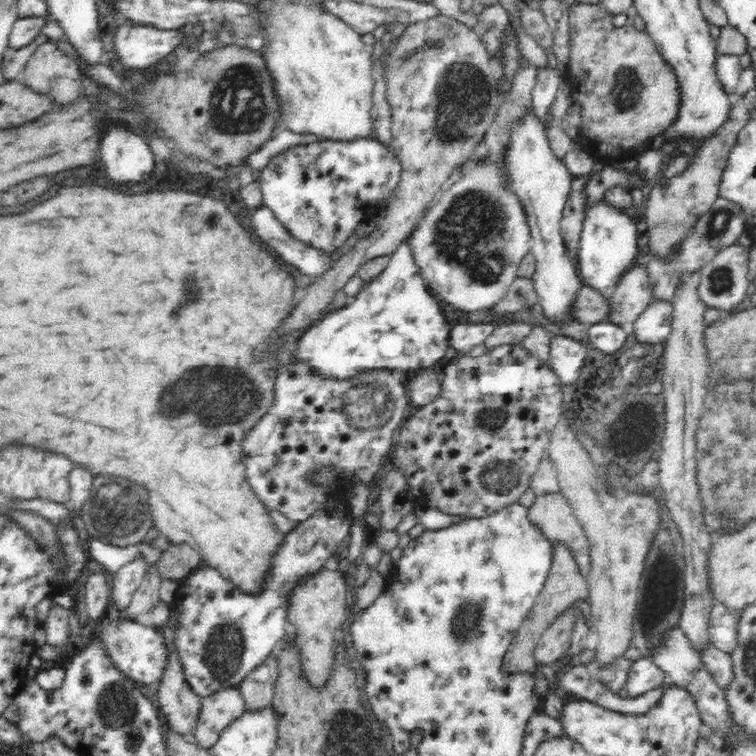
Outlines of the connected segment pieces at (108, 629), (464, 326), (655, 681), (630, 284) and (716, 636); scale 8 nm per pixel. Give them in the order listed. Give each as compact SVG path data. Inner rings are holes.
M132 619L112 620L112 622L105 620L100 633L96 632L96 638L100 641L108 659L112 661L112 667L140 686L147 686L161 679L168 654L164 643L165 636L162 629L143 626Z
M458 323L450 328L449 347L467 354L474 346L480 346L494 329L492 323Z
M649 657L635 660L627 679L625 688L629 697L638 697L652 692L651 690L662 689L662 686L669 682L668 674Z
M642 260L626 271L619 283L607 293L608 316L604 321L614 325L635 322L652 300L652 285Z
M716 603L708 624L709 642L724 652L732 652L737 644L737 625L739 616L724 605Z

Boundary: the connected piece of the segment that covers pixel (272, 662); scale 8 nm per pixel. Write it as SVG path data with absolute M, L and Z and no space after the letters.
M270 656L254 670L251 670L238 690L244 700L246 710L259 711L273 704L273 693L278 676L276 656Z

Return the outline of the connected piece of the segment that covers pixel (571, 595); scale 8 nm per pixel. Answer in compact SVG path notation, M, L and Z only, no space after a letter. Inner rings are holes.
M562 543L554 544L553 550L554 560L551 564L552 570L548 574L548 582L546 582L544 590L540 592L536 605L532 607L528 620L515 633L504 658L502 658L501 670L508 675L533 672L537 667L533 654L541 635L557 620L561 613L568 610L575 602L586 600L589 596L586 576L580 573L579 567L571 556L572 550Z

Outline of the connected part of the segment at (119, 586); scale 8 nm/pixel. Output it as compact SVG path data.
M139 555L113 574L111 600L116 609L126 609L131 603L136 590L142 585L148 568L144 555Z

